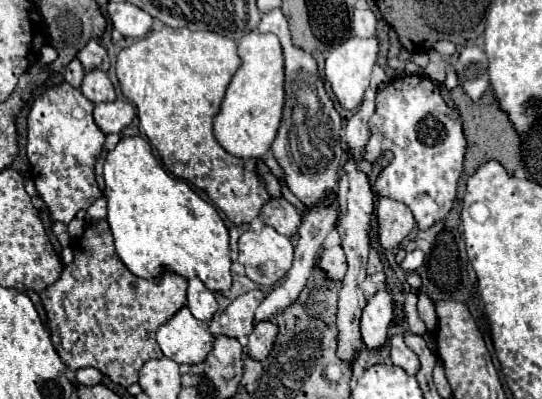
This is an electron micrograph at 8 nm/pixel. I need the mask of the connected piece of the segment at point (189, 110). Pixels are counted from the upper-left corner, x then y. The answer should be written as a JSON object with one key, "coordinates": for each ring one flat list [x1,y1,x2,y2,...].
{"coordinates":[[163,27,159,31,151,31,151,35,135,41,131,47,123,49,117,55,117,79,121,85,121,93,135,105,139,119,139,130,157,149,165,169,169,169,175,177,195,185,205,191,209,199,227,215,233,225,251,223,259,217,263,205,271,199,267,189,261,187,261,179,257,175,257,163,253,159,237,159,229,155,213,137,213,115,219,111,225,89,239,69,241,59,237,55,237,43,217,33,209,31,191,31,191,29,173,29]]}

